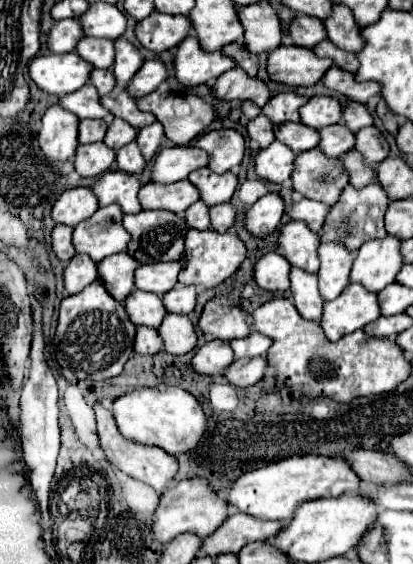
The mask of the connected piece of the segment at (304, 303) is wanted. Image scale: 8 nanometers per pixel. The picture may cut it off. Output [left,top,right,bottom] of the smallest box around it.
[291,267,323,321]

